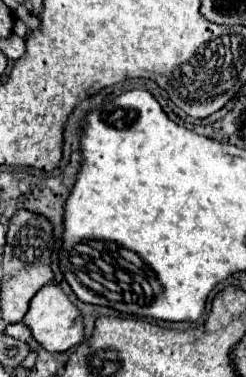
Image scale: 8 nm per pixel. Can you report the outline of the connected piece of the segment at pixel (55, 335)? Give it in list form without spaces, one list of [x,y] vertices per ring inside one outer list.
[[[48,283],[46,287],[42,287],[30,301],[28,313],[24,315],[22,323],[30,329],[32,337],[50,353],[62,353],[72,349],[74,345],[84,341],[84,329],[82,327],[74,327],[74,323],[80,319],[80,311],[70,303],[68,295],[54,283]]]

